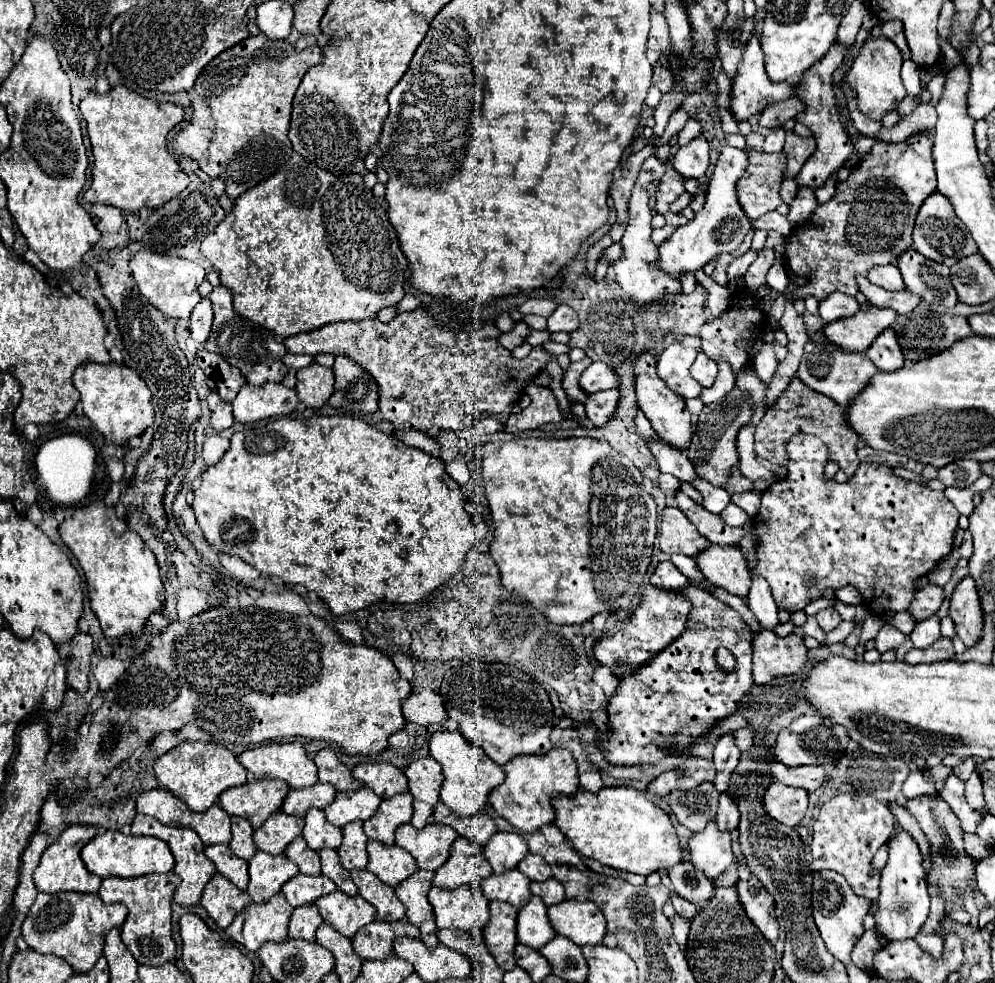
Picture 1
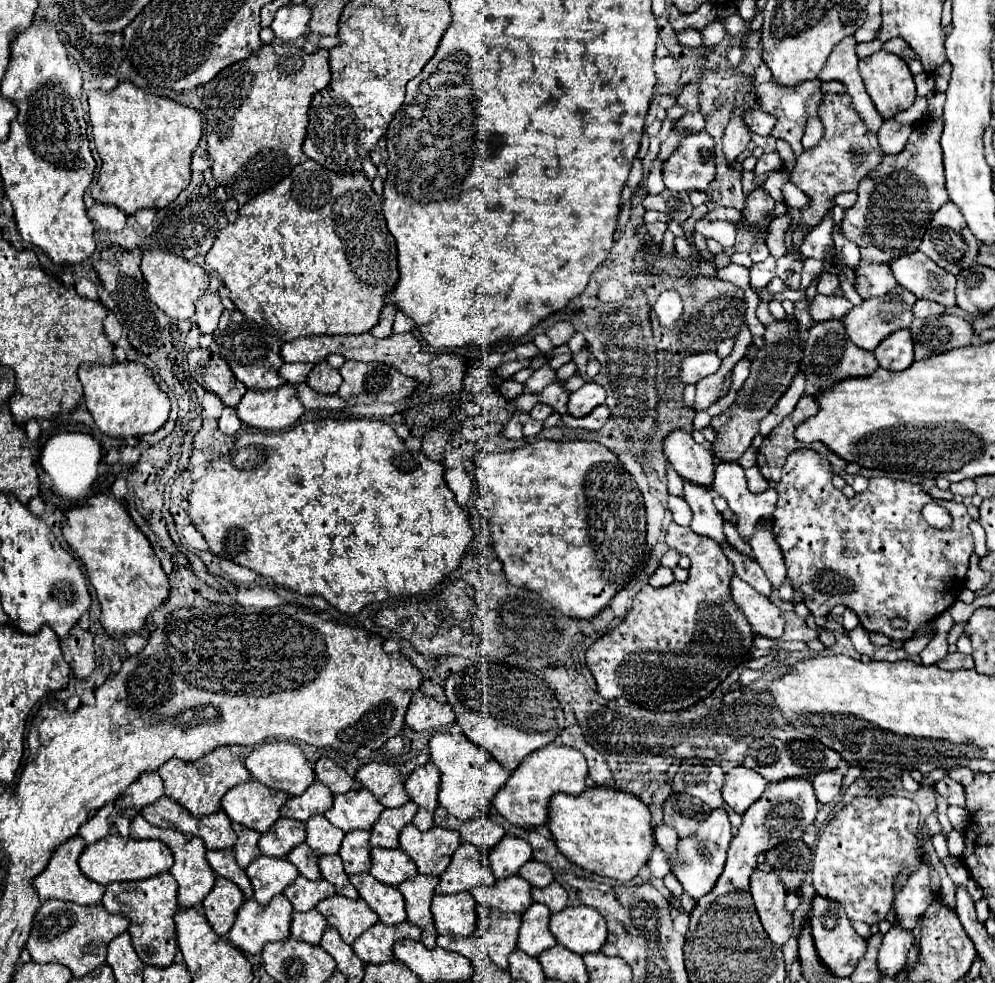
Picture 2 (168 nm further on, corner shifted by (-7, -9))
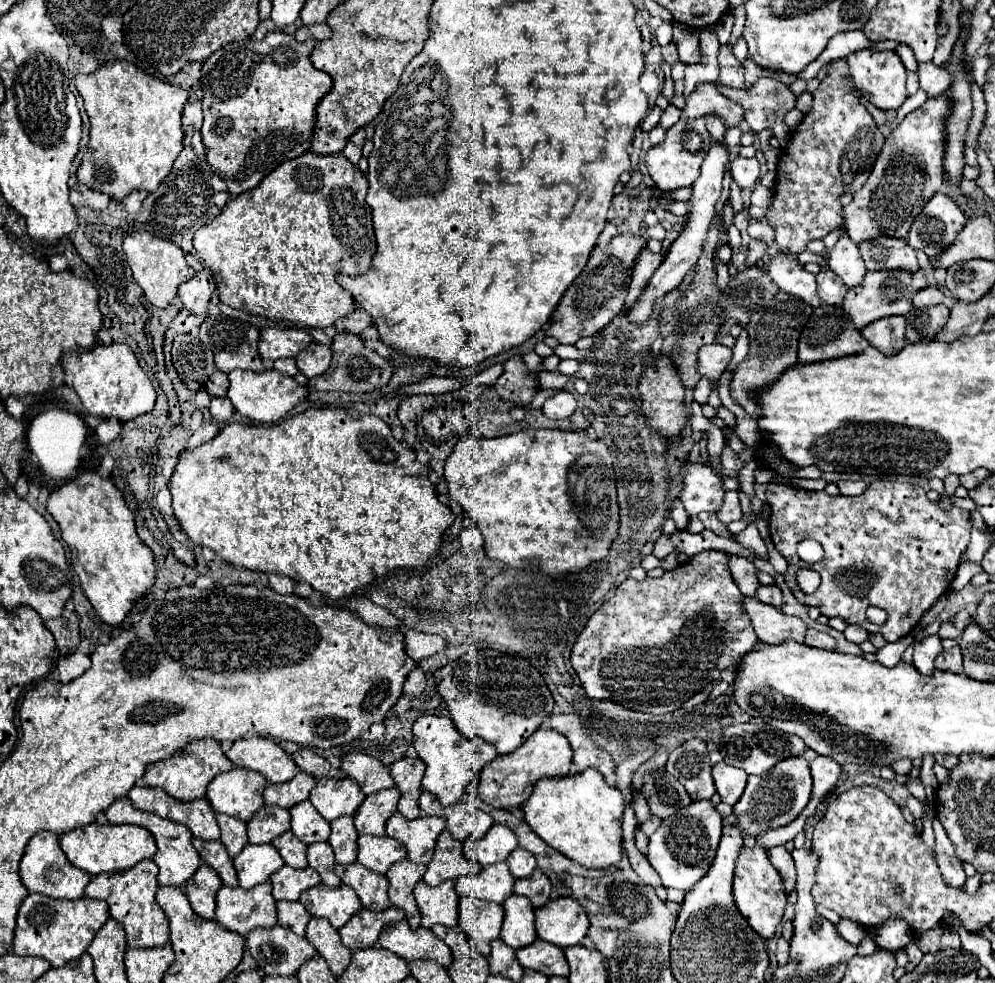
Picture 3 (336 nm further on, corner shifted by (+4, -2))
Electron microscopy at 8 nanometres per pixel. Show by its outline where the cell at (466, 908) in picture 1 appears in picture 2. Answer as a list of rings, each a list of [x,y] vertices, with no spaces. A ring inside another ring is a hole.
[[[459,892],[453,896],[435,894],[431,912],[439,934],[471,936],[477,928],[475,900],[469,892]]]

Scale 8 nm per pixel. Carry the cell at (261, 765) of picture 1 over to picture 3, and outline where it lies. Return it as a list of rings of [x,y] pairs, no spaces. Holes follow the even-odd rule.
[[[258,735],[234,741],[234,745],[226,751],[226,757],[236,767],[258,771],[268,783],[286,783],[298,771],[292,757],[286,755],[276,741]]]

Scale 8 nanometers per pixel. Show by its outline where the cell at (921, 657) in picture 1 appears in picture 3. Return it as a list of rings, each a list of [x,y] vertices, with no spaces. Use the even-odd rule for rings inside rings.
[[[958,647],[942,651],[936,657],[936,669],[938,671],[950,671],[950,673],[962,674],[963,673],[963,656]]]

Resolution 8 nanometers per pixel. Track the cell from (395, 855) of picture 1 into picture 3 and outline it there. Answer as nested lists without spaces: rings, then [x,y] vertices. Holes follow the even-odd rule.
[[[360,835],[358,837],[358,863],[366,865],[370,871],[386,873],[392,863],[406,857],[406,849],[400,841],[392,837],[372,837]]]

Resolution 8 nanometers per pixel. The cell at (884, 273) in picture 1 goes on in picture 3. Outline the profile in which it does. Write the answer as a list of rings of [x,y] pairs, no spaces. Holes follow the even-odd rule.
[[[842,235],[830,251],[830,269],[844,281],[848,289],[860,285],[862,277],[866,275],[866,267],[860,259],[858,245],[848,235]]]

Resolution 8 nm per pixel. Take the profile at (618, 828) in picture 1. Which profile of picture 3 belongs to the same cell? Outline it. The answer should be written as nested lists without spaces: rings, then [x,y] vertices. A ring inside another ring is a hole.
[[[584,769],[562,779],[540,779],[520,809],[524,811],[524,821],[542,841],[582,867],[604,869],[616,865],[622,857],[624,797],[616,787],[606,785],[596,769]]]

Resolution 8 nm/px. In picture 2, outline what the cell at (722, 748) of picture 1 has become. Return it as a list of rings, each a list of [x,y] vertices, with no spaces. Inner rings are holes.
[[[715,808],[711,812],[711,816],[705,822],[701,822],[701,826],[697,828],[697,832],[693,836],[679,840],[679,846],[677,846],[679,866],[675,866],[675,876],[681,882],[683,890],[689,896],[693,896],[695,900],[699,900],[707,892],[711,892],[717,878],[721,876],[725,860],[727,860],[727,850],[729,850],[731,838],[733,838],[733,834],[731,834],[731,822],[729,822],[727,812],[723,808]]]

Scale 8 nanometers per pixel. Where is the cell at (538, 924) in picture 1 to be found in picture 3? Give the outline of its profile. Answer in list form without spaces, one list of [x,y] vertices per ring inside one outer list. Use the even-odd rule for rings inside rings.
[[[510,895],[504,901],[504,923],[502,923],[502,941],[512,949],[530,945],[536,939],[534,929],[534,907],[526,897]]]

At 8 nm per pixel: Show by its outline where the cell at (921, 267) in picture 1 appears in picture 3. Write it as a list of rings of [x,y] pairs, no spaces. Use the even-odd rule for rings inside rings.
[[[876,237],[872,241],[860,243],[858,247],[860,247],[860,255],[868,271],[904,269],[904,271],[914,273],[918,267],[916,251],[904,239]]]

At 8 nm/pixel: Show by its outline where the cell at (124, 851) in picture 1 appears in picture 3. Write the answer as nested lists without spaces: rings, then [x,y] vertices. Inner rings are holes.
[[[88,823],[84,827],[76,827],[60,837],[62,851],[66,853],[68,861],[90,875],[98,873],[116,873],[116,871],[126,871],[128,867],[134,867],[142,859],[150,859],[156,853],[156,843],[154,837],[138,825],[98,825],[98,823]]]

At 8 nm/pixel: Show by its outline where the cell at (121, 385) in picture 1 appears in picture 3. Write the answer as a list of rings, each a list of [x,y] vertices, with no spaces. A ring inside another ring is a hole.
[[[126,343],[96,345],[92,351],[68,351],[62,357],[62,367],[72,373],[72,385],[84,407],[102,419],[116,417],[118,421],[136,419],[148,413],[156,403],[156,391],[144,369],[138,365],[134,351]]]

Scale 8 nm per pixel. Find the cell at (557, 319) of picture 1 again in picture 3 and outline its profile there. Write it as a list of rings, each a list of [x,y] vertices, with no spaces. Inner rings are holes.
[[[558,345],[558,347],[554,349],[554,355],[558,355],[560,359],[576,359],[576,361],[588,359],[590,353],[592,353],[592,349],[580,351],[580,349],[576,349],[574,345],[572,345],[572,347],[570,347],[570,345]]]

